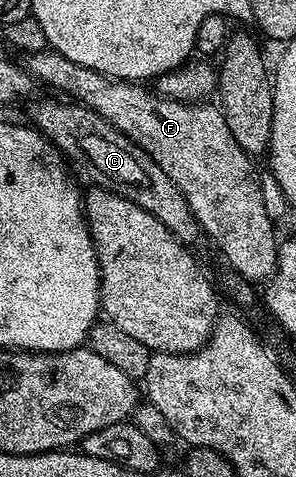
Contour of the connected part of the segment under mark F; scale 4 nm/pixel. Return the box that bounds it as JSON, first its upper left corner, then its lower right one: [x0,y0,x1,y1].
[25,50,279,281]

